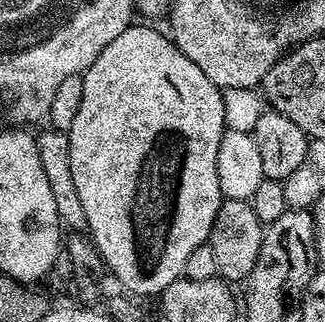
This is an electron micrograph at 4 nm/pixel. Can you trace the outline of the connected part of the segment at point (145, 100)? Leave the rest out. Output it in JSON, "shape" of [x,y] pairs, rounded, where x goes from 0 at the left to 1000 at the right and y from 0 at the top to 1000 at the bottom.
{"shape":[[[403,78],[308,165],[314,183],[274,199],[252,233],[258,289],[246,301],[246,339],[234,339],[234,363],[222,376],[215,404],[215,484],[222,488],[222,562],[234,571],[234,602],[258,634],[258,674],[271,708],[274,739],[283,745],[305,798],[314,801],[323,839],[342,842],[403,919],[474,916],[495,919],[529,873],[563,863],[578,823],[578,795],[615,758],[637,752],[652,711],[652,686],[665,686],[665,661],[686,624],[677,587],[677,550],[665,550],[665,475],[677,475],[677,438],[702,401],[689,376],[686,276],[640,252],[637,233],[618,220],[603,189],[578,189],[566,165],[538,140],[520,106],[495,109],[474,84],[425,84]]]}

